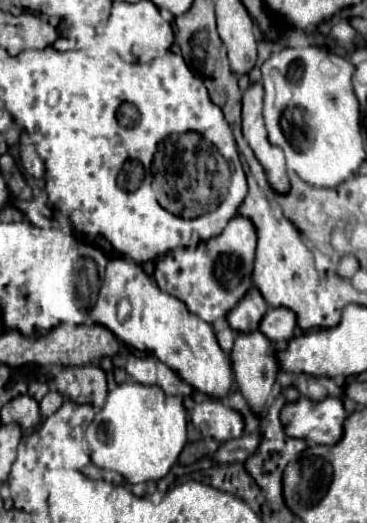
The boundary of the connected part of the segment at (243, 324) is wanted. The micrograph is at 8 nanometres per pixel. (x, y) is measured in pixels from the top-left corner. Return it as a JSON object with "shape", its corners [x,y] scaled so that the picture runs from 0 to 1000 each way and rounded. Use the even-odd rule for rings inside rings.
{"shape":[[[689,547],[651,574],[651,581],[635,589],[635,597],[624,597],[624,604],[613,604],[613,608],[640,635],[684,635],[684,631],[700,631],[722,597],[728,597],[728,577],[717,574],[711,558]]]}

